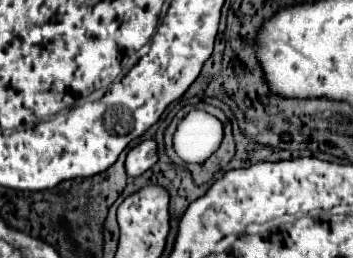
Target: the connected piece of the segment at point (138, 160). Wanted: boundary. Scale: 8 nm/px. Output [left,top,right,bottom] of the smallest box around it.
[125,138,157,178]

